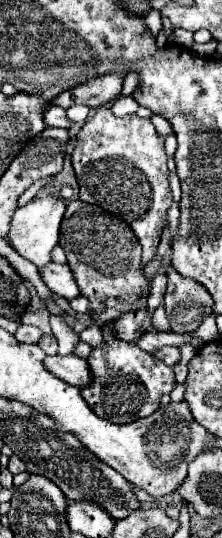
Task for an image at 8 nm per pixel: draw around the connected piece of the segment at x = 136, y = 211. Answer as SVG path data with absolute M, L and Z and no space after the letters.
M102 106L76 134L72 166L80 184L80 200L96 204L128 222L144 248L144 264L152 260L158 248L172 204L166 162L164 138L156 134L150 120L138 118L136 114L118 118L108 106Z

